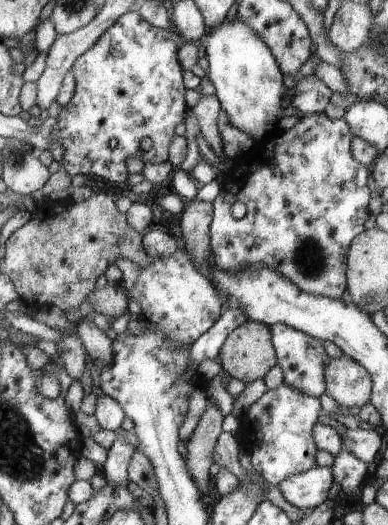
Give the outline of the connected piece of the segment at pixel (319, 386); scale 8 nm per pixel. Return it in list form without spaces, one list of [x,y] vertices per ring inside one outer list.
[[[285,324],[270,326],[270,333],[272,333],[272,344],[278,359],[277,365],[284,371],[284,383],[302,391],[302,393],[306,393],[306,395],[322,397],[326,392],[324,365],[328,361],[324,343],[320,339],[294,330]]]

